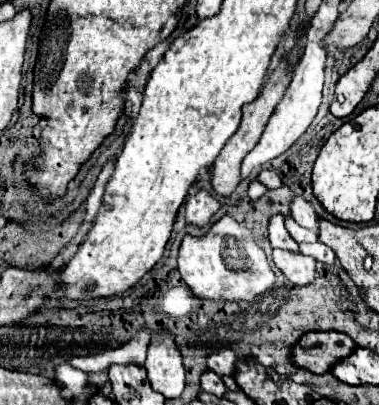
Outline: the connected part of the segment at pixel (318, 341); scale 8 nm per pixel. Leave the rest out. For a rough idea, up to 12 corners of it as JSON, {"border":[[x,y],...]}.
{"border":[[308,332],[292,346],[296,368],[324,374],[356,344]]}

